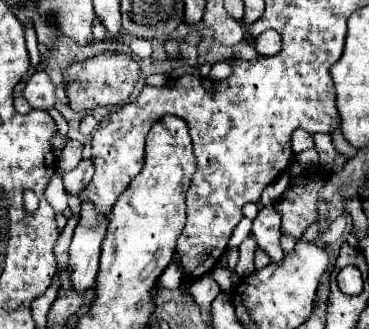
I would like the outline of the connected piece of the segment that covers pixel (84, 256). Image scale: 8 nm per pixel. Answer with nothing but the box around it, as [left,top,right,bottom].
[69,203,107,293]

